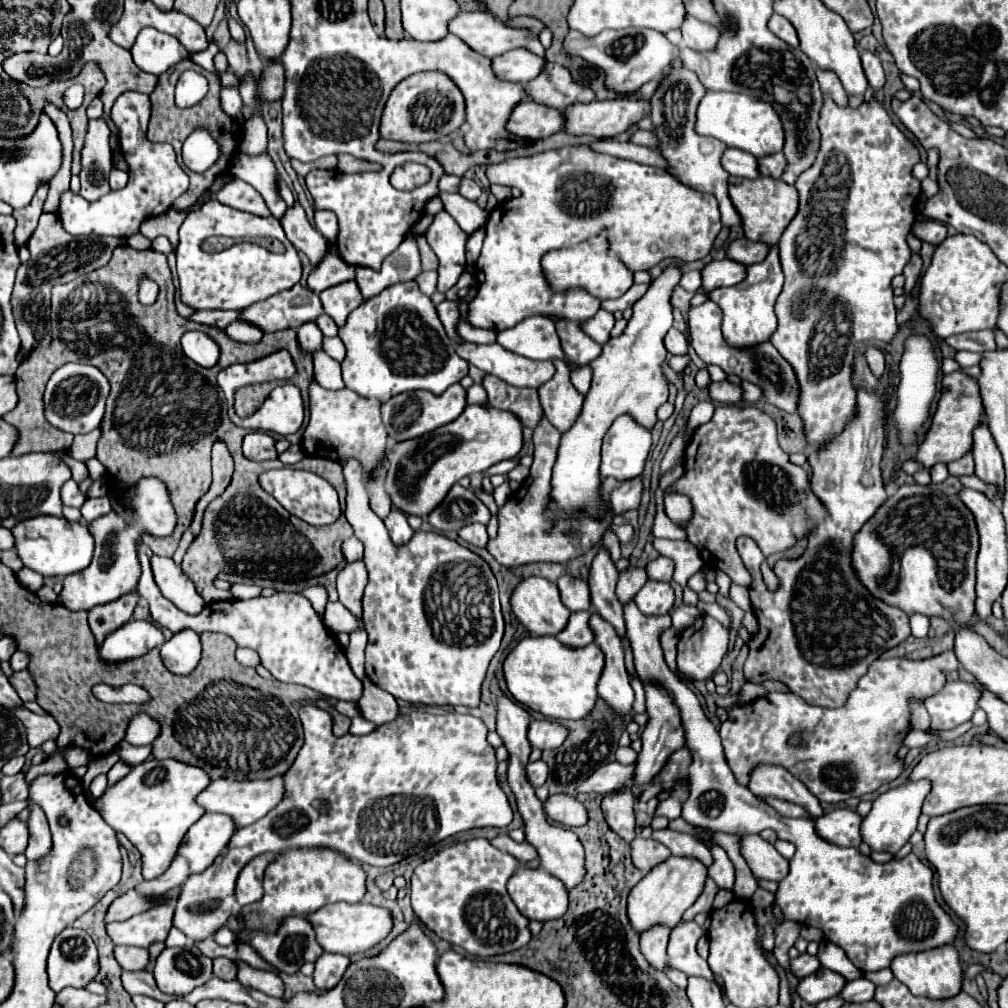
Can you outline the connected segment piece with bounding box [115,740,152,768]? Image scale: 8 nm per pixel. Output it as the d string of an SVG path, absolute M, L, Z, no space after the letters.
M123 740L115 751L126 765L134 768L149 757L152 753L152 745L136 747Z

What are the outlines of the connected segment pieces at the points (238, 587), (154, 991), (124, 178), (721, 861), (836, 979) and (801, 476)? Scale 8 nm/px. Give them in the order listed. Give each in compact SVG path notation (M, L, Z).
M252 580L236 581L230 589L230 592L236 600L248 600L260 596L262 587L256 585Z
M124 971L122 981L124 981L126 991L130 991L130 995L140 993L140 995L148 995L152 999L158 999L162 1003L168 1003L170 1001L168 997L172 997L172 995L162 995L158 991L158 985L152 977L152 971L136 971L136 973L134 971Z
M114 169L110 173L110 187L112 189L122 189L122 187L126 187L126 183L128 183L128 173L124 173L120 169Z
M712 847L712 857L714 857L714 863L710 865L708 875L716 881L716 885L718 885L720 889L732 891L736 877L734 877L734 867L732 867L728 855L726 855L722 849Z
M818 969L814 975L808 975L800 981L798 985L798 995L810 1003L810 1005L818 1005L822 999L830 999L834 995L838 995L846 985L846 979L830 969Z
M716 407L712 421L694 429L684 451L684 475L666 487L666 491L690 497L694 513L682 529L686 531L686 539L698 547L706 567L712 571L722 569L732 582L743 587L748 587L752 578L745 565L737 563L742 562L736 549L736 540L740 535L752 537L767 558L770 553L792 547L800 537L808 535L810 527L814 527L818 519L822 519L822 503L814 499L806 471L788 461L788 455L778 445L774 421L756 407Z

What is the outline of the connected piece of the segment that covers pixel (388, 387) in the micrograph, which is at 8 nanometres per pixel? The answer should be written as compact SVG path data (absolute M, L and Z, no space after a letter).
M416 281L390 285L386 287L386 291L382 291L382 295L370 299L370 303L362 303L350 313L346 325L340 327L338 337L346 345L346 359L342 361L342 377L346 387L362 397L376 397L380 403L386 403L398 393L418 389L440 395L450 385L468 375L468 363L458 357L454 341L446 335L434 303L430 301L430 297L418 291Z

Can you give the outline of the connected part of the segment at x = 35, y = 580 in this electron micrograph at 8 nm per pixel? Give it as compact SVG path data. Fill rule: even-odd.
M28 568L21 569L17 573L17 579L24 588L32 592L36 592L44 584L43 576Z

